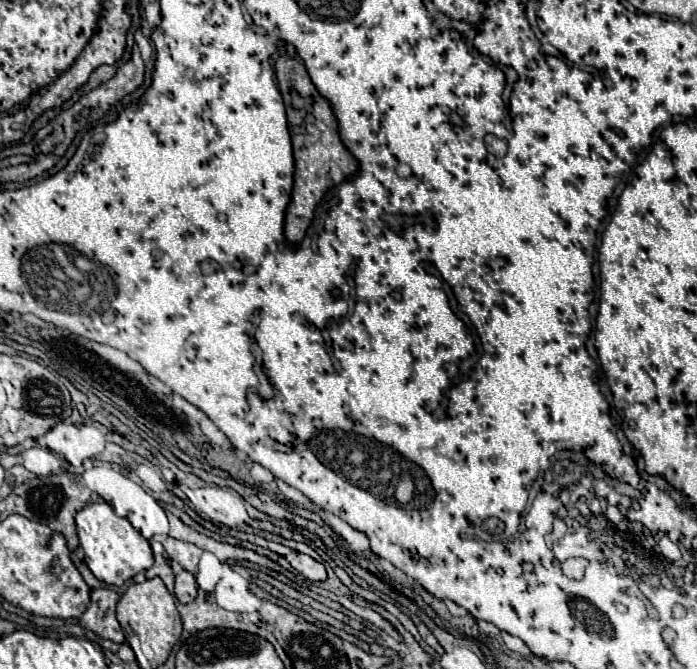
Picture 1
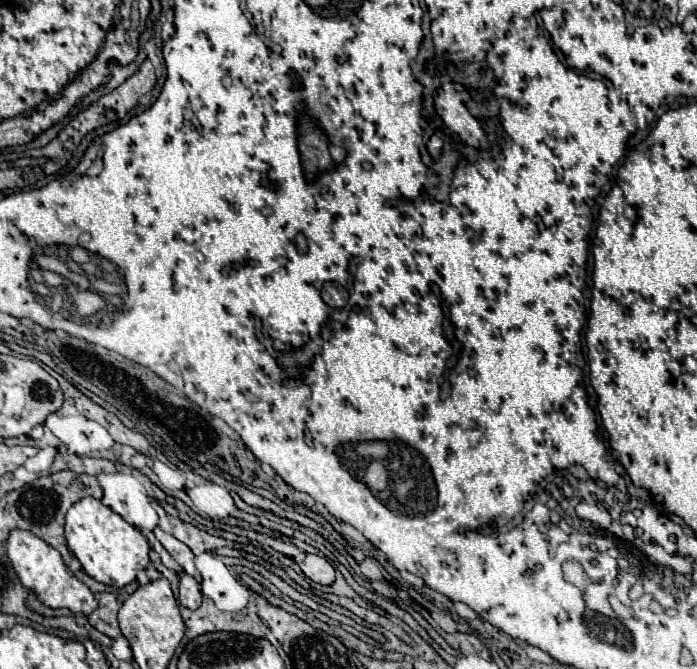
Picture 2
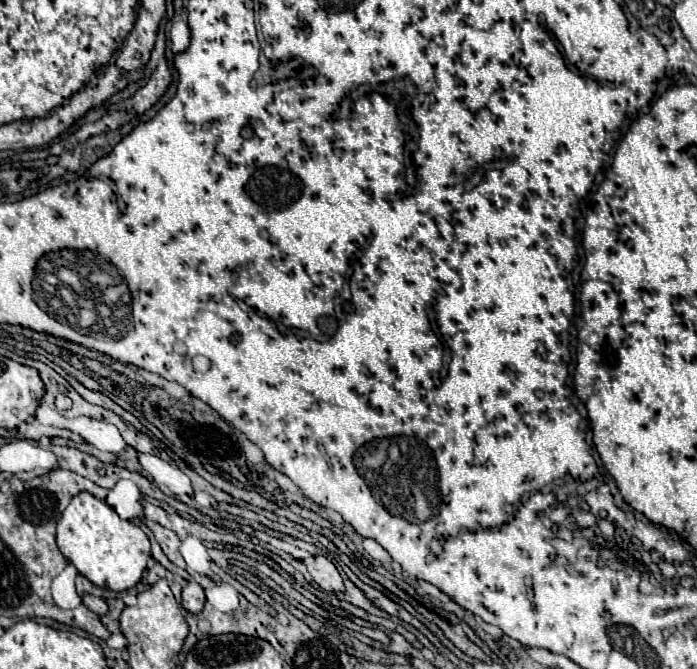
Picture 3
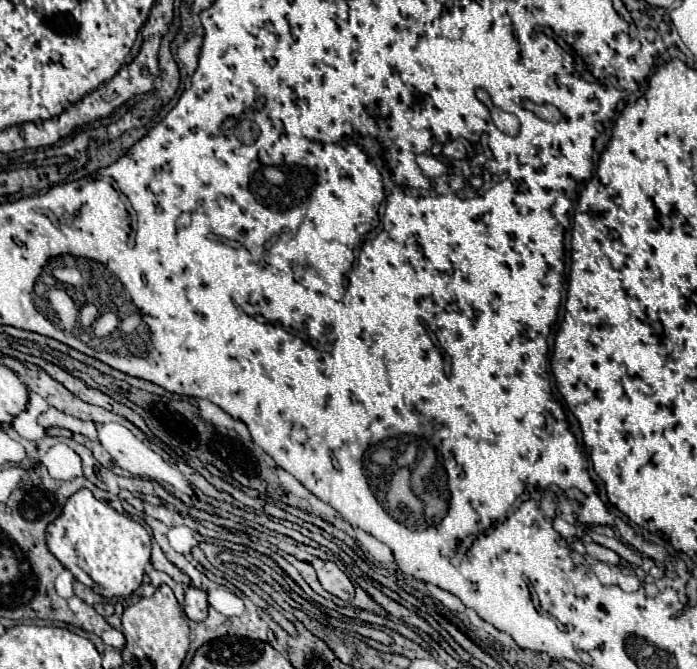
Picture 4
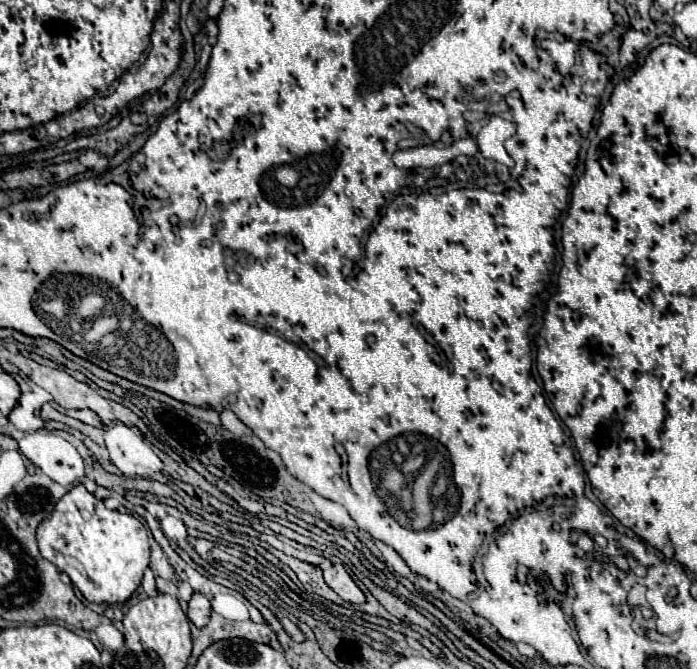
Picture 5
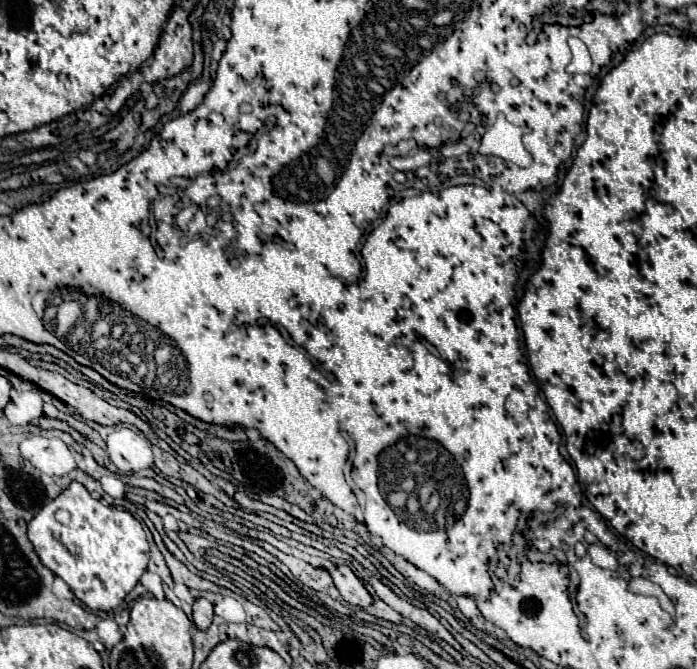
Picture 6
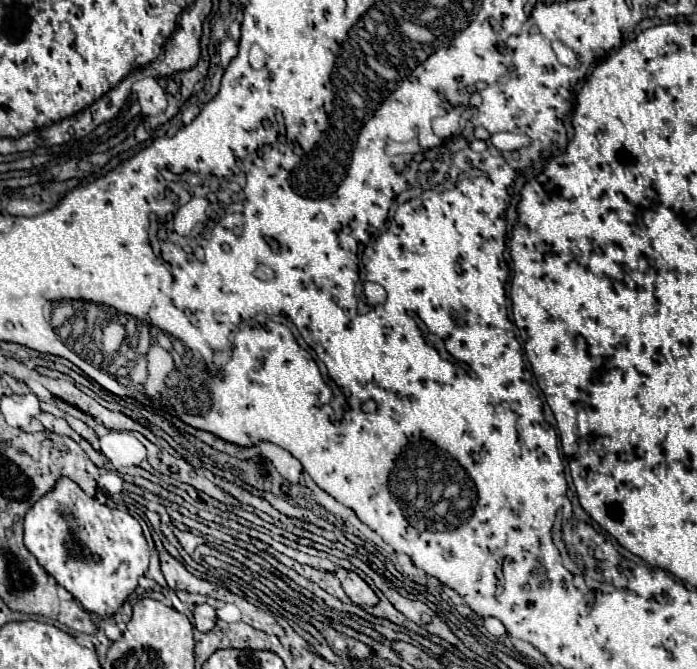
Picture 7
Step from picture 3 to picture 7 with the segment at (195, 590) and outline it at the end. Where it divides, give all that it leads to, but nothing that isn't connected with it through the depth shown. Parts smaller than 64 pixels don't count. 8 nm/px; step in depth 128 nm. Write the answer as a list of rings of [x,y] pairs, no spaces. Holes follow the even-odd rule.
[[[198,604],[194,608],[194,626],[200,630],[200,632],[208,632],[212,630],[212,624],[216,624],[216,610],[208,604]]]

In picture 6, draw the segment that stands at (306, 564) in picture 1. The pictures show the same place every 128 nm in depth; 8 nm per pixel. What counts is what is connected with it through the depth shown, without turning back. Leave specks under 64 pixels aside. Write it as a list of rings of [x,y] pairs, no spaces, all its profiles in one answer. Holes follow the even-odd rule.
[[[340,564],[340,566],[330,566],[328,570],[334,580],[334,586],[338,588],[338,592],[348,604],[354,604],[360,608],[368,608],[372,604],[372,596],[368,594],[364,584],[354,576],[350,568],[344,568],[344,564]]]

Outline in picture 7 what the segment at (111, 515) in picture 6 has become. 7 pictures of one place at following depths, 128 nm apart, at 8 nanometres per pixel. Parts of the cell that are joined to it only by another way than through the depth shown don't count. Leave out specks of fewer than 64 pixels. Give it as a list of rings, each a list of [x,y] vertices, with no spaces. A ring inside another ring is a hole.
[[[70,478],[58,480],[56,488],[28,510],[24,518],[24,544],[36,556],[38,564],[80,600],[88,612],[114,616],[138,586],[140,576],[148,570],[148,544],[140,522],[128,512],[98,504],[98,524],[94,520],[94,500],[90,500]],[[62,528],[70,528],[72,534],[54,536],[56,532],[62,532]]]

